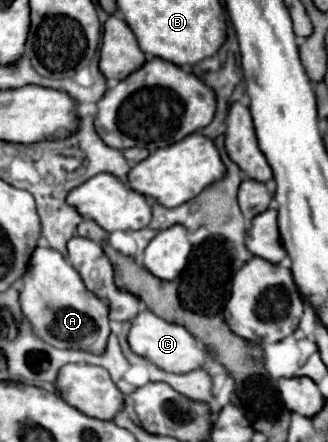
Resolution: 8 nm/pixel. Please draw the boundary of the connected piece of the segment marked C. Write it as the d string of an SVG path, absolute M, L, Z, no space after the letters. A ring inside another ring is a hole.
M148 309L138 313L138 317L132 321L128 343L134 353L150 359L154 365L170 373L190 373L194 369L200 369L204 359L208 357L208 353L198 345L194 335L184 325L168 323Z

